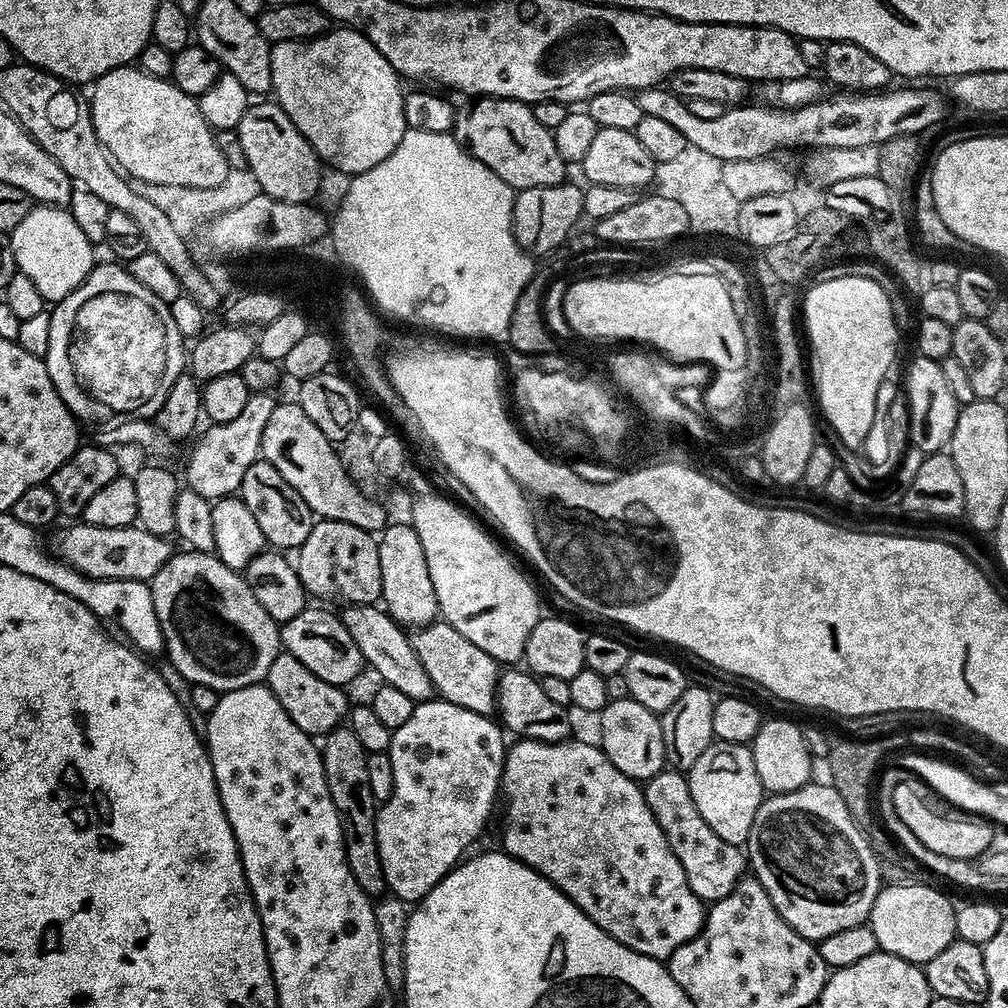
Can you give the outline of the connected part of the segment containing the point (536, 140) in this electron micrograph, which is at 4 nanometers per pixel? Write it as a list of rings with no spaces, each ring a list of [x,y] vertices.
[[[497,96],[480,98],[473,104],[476,105],[469,110],[468,117],[462,120],[462,140],[472,157],[494,170],[513,190],[565,183],[566,161],[558,154],[551,131],[538,123],[529,105]]]

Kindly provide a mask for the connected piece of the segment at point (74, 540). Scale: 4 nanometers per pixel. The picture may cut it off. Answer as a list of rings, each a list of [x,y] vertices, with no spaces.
[[[72,522],[65,532],[56,536],[54,552],[65,564],[95,580],[143,580],[150,582],[162,566],[174,555],[172,540],[167,536],[150,534],[139,526],[103,528],[83,522]]]

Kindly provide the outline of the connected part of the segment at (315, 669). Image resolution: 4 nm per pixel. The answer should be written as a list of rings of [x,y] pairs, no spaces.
[[[307,606],[300,613],[296,614],[296,616],[294,616],[294,618],[290,619],[290,620],[288,620],[284,623],[281,623],[281,627],[280,627],[281,647],[286,652],[291,654],[292,657],[298,658],[298,662],[302,662],[302,664],[304,666],[306,666],[306,668],[308,670],[310,670],[310,672],[312,674],[316,674],[316,675],[318,675],[318,678],[322,678],[322,682],[330,682],[331,684],[338,684],[338,685],[341,685],[341,686],[348,686],[348,683],[350,683],[351,680],[357,681],[359,679],[361,671],[366,666],[365,663],[364,663],[364,659],[362,658],[361,650],[359,650],[358,646],[355,645],[354,638],[352,638],[350,636],[350,634],[347,633],[346,626],[340,620],[340,617],[337,613],[333,612],[333,614],[332,614],[330,611],[322,609],[322,608],[325,608],[325,607],[322,607],[322,606],[316,606],[316,607],[320,607],[320,608],[313,608],[313,606]]]

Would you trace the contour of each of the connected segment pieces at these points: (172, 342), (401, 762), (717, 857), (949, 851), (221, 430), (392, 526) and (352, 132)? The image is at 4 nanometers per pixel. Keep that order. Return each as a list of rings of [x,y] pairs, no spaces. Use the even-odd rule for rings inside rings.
[[[120,262],[97,263],[92,273],[51,309],[50,346],[43,362],[50,378],[73,416],[107,421],[111,412],[120,418],[152,418],[166,402],[170,386],[186,368],[186,340],[178,334],[168,304],[146,290]]]
[[[439,698],[419,701],[414,714],[410,714],[408,721],[402,722],[402,726],[394,729],[392,741],[387,750],[390,762],[394,766],[394,790],[390,794],[390,798],[383,801],[376,809],[378,858],[382,858],[382,874],[386,878],[387,891],[391,895],[405,902],[418,902],[426,894],[430,894],[430,890],[434,890],[434,886],[438,886],[438,882],[442,882],[442,878],[447,872],[451,872],[457,864],[461,863],[462,857],[465,855],[463,852],[483,834],[484,827],[487,826],[488,819],[492,816],[492,807],[495,804],[497,807],[498,793],[501,791],[500,779],[504,773],[504,757],[506,755],[504,736],[506,737],[505,729],[491,715],[475,712],[462,706],[454,706]]]
[[[662,771],[654,778],[643,781],[642,787],[646,806],[650,806],[658,826],[662,826],[662,834],[666,834],[670,850],[674,850],[674,858],[682,862],[690,890],[694,890],[694,894],[698,894],[698,898],[705,902],[726,898],[730,890],[734,890],[734,886],[746,875],[745,849],[738,844],[722,842],[722,838],[718,838],[718,834],[706,826],[706,818],[698,814],[690,798],[688,778],[683,771]]]
[[[911,783],[895,787],[890,812],[892,816],[902,818],[903,824],[910,829],[910,834],[914,834],[914,838],[918,838],[918,842],[922,842],[922,846],[934,850],[934,854],[963,860],[969,860],[982,854],[982,850],[986,850],[986,846],[990,846],[994,835],[993,821],[975,814],[942,816],[936,813],[912,787]]]
[[[268,390],[251,393],[238,418],[225,424],[212,424],[199,433],[200,441],[193,446],[188,465],[184,468],[183,479],[188,490],[211,502],[239,493],[242,478],[246,478],[246,470],[250,470],[250,466],[260,456],[262,430],[266,430],[266,422],[270,422],[270,414],[274,414],[276,409],[278,400],[272,395]]]
[[[389,523],[378,536],[378,562],[382,570],[382,597],[383,607],[397,624],[408,630],[423,628],[431,624],[440,616],[438,598],[434,594],[434,582],[430,582],[430,570],[426,566],[426,558],[422,554],[422,542],[418,542],[418,534],[412,529],[411,523]]]
[[[336,26],[312,40],[291,40],[272,45],[270,58],[272,92],[275,103],[298,126],[325,165],[348,172],[349,177],[378,166],[382,158],[394,154],[394,146],[402,142],[409,126],[404,113],[405,89],[400,88],[400,73],[382,58],[378,49],[361,32],[347,26]]]

